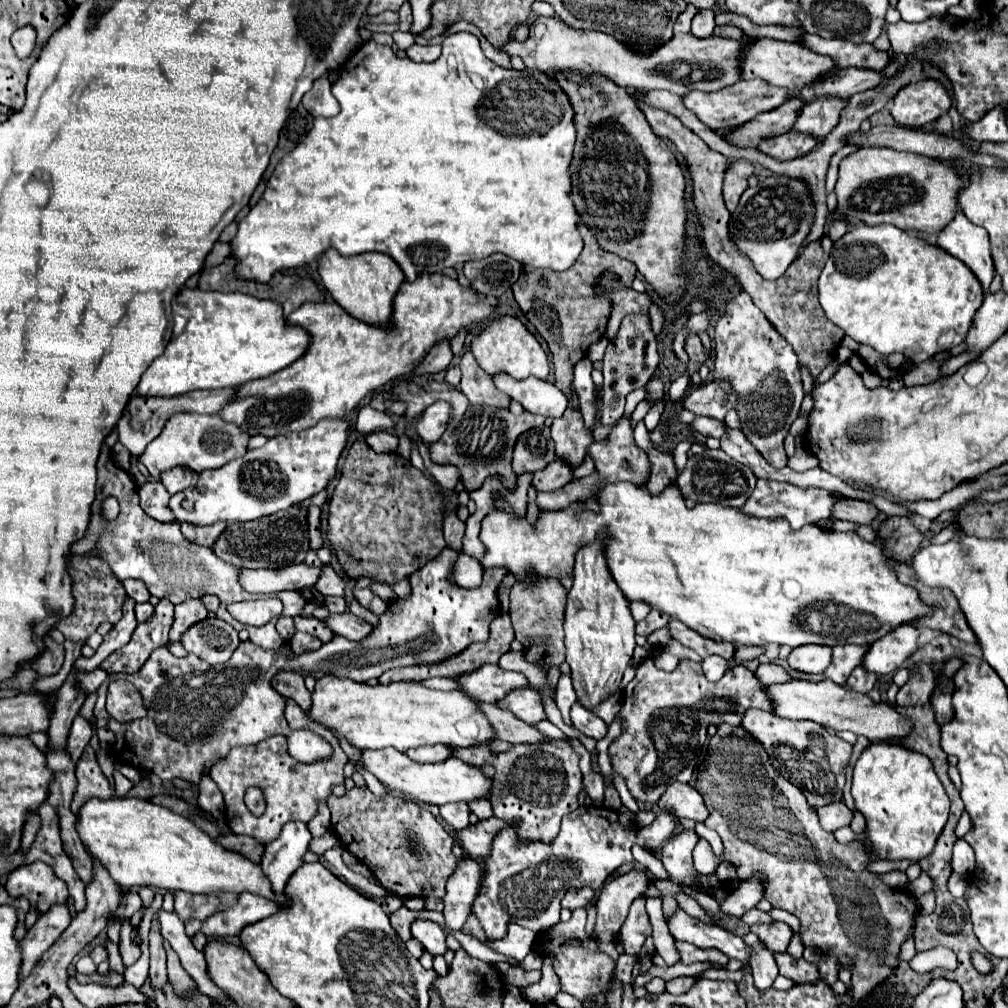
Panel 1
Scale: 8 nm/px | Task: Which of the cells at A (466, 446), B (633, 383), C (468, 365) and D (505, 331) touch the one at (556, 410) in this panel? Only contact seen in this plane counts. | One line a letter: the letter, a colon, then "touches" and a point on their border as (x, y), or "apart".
A: touches (535, 414)
B: apart
C: touches (499, 389)
D: touches (521, 379)

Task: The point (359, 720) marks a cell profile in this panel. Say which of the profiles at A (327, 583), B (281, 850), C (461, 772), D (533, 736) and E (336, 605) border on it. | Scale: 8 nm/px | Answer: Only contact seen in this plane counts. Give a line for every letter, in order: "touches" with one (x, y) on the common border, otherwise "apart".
A: apart
B: apart
C: touches (385, 747)
D: touches (488, 719)
E: apart

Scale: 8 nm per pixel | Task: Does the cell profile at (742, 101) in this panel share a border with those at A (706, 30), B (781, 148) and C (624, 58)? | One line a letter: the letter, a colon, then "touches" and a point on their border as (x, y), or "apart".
A: apart
B: apart
C: touches (714, 90)

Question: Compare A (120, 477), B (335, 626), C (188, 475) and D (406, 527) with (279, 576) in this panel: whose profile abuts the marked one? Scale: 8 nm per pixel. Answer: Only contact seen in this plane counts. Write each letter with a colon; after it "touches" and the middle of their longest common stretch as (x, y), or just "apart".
A: touches (261, 593)
B: apart
C: apart
D: apart

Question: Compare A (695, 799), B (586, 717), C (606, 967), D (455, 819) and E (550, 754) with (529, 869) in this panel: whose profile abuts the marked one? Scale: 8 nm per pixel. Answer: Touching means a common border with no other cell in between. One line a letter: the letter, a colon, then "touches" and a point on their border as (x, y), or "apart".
A: touches (670, 812)
B: apart
C: touches (549, 929)
D: apart
E: touches (543, 840)

